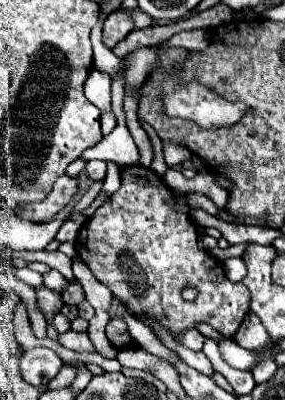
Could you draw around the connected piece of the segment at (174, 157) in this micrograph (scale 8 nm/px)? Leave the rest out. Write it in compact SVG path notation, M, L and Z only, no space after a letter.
M166 142L164 144L164 162L168 168L176 166L176 164L182 164L184 160L188 160L192 156L190 150L178 146L178 144L172 144L172 142Z

